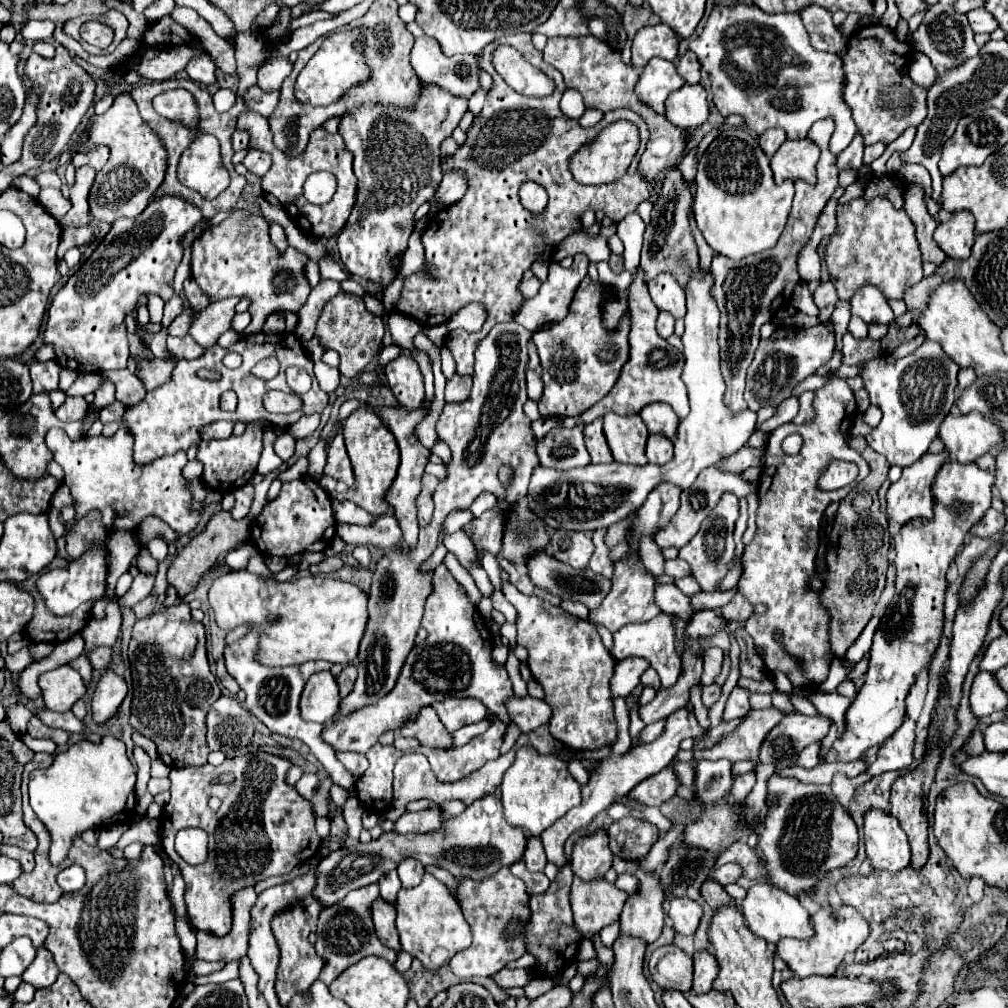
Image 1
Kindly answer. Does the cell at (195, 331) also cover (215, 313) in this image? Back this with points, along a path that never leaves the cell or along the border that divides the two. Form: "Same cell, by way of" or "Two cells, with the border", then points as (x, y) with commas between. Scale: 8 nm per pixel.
Same cell, by way of (203, 321)

